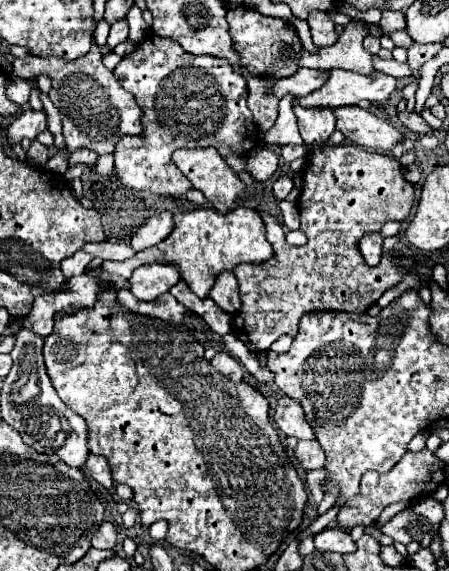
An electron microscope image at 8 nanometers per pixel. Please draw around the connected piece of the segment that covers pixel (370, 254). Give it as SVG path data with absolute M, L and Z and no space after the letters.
M373 232L373 234L361 238L359 248L361 248L361 254L369 266L377 266L381 262L381 256L383 256L381 244L383 244L383 238L379 232Z

